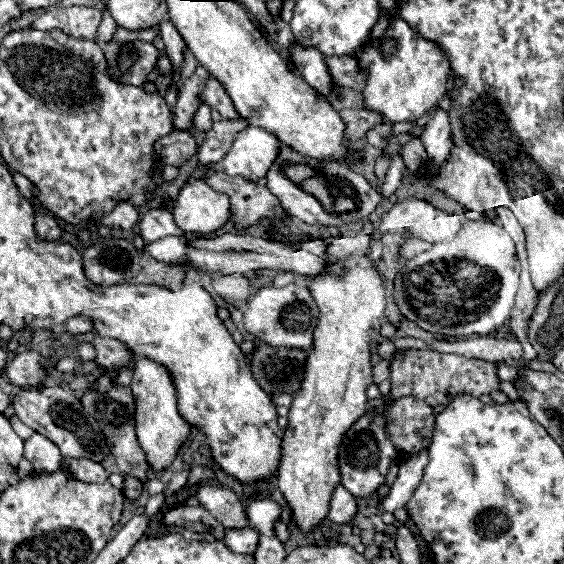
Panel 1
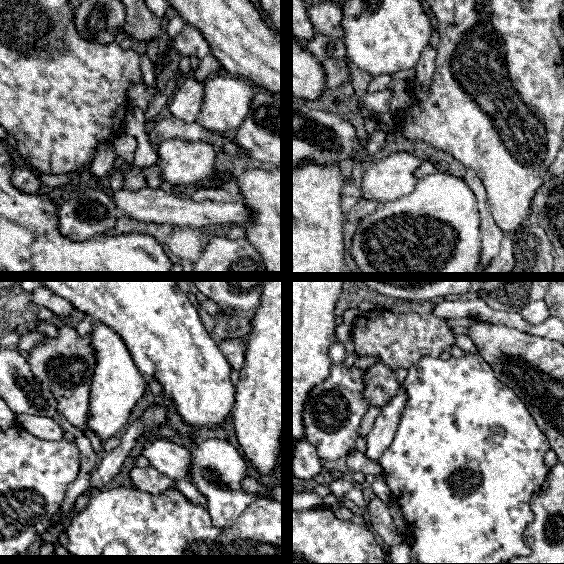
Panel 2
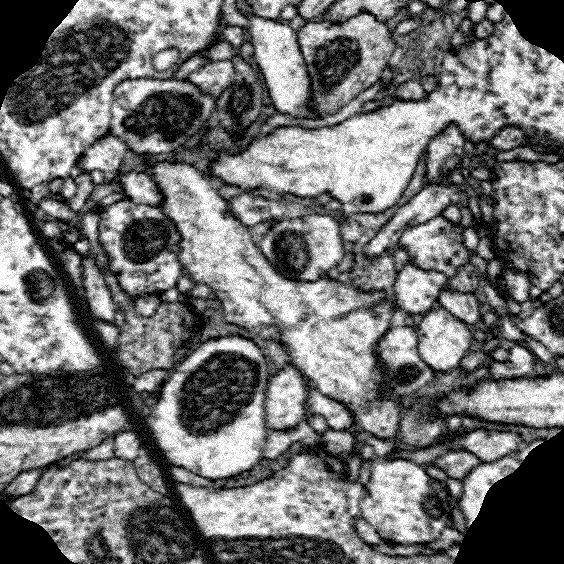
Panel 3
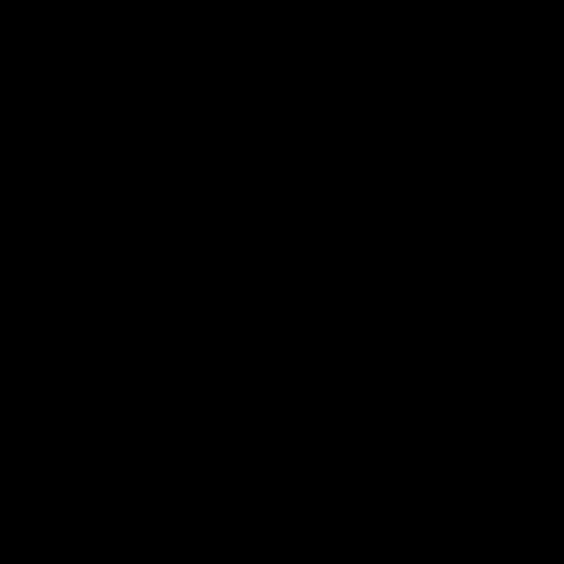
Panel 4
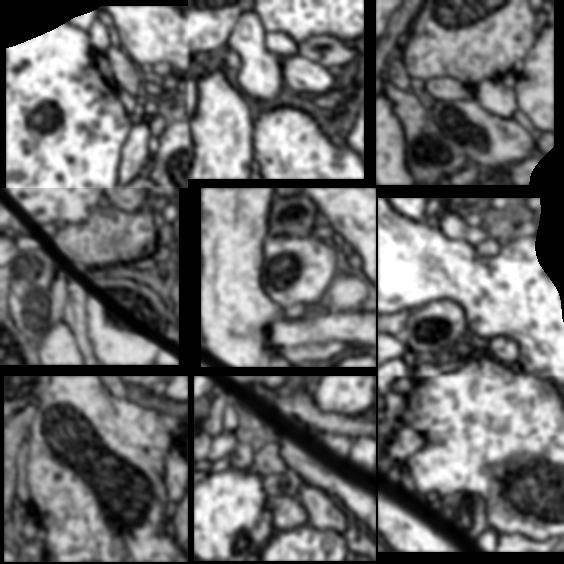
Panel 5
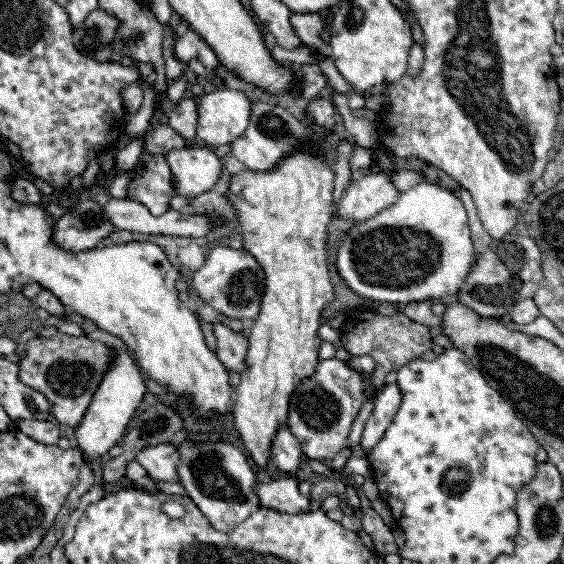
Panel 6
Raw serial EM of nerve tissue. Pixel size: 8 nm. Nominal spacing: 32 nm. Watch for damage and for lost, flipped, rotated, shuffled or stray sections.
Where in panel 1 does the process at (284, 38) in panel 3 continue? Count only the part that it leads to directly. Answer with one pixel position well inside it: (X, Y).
(161, 431)

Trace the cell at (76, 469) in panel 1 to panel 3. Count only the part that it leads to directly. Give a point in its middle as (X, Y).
(315, 3)

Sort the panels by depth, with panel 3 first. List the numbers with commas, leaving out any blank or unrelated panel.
3, 6, 2, 5, 1

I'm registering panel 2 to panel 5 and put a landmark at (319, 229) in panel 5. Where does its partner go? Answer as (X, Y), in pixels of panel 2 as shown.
(209, 308)

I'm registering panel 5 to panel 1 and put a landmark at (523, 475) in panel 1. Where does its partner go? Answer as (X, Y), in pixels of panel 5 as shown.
(21, 169)

